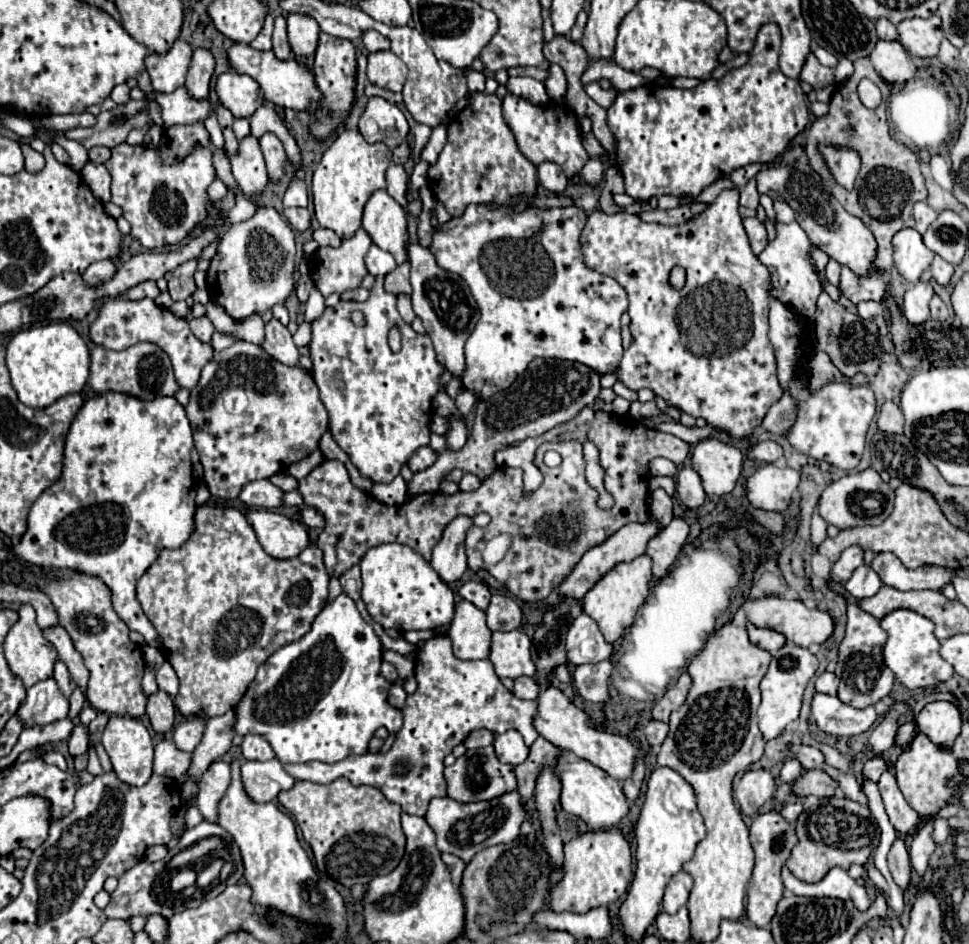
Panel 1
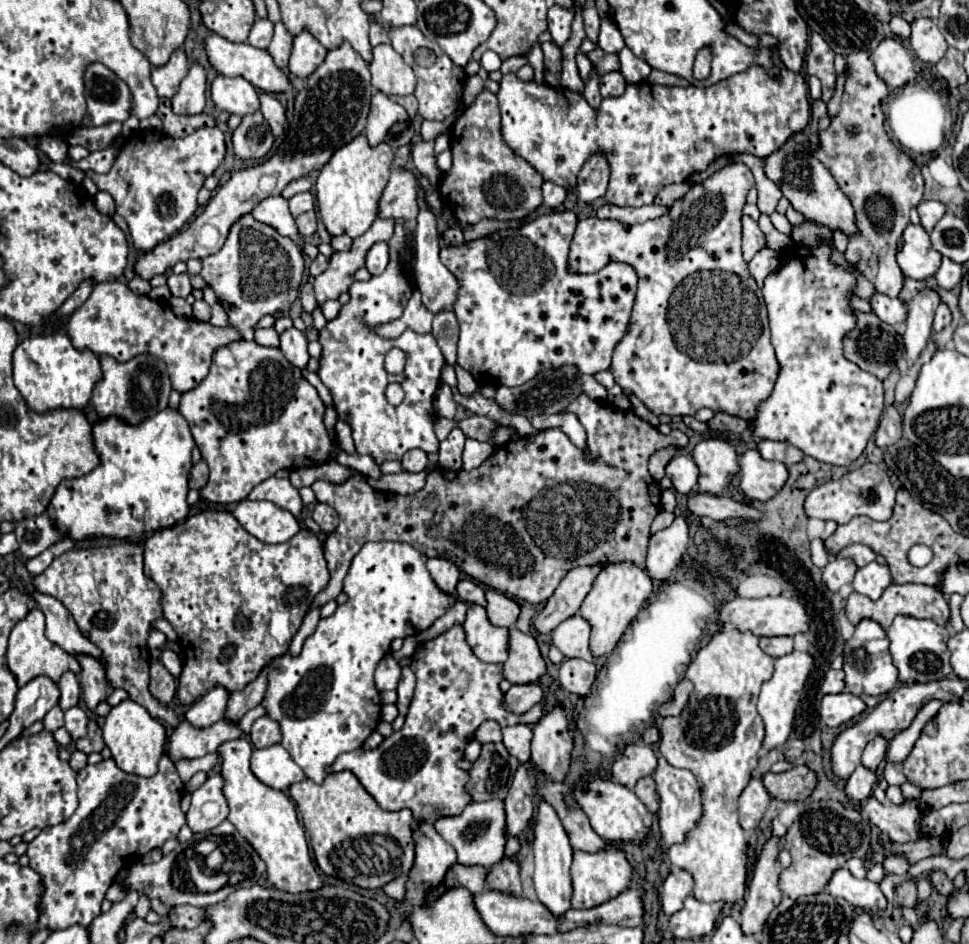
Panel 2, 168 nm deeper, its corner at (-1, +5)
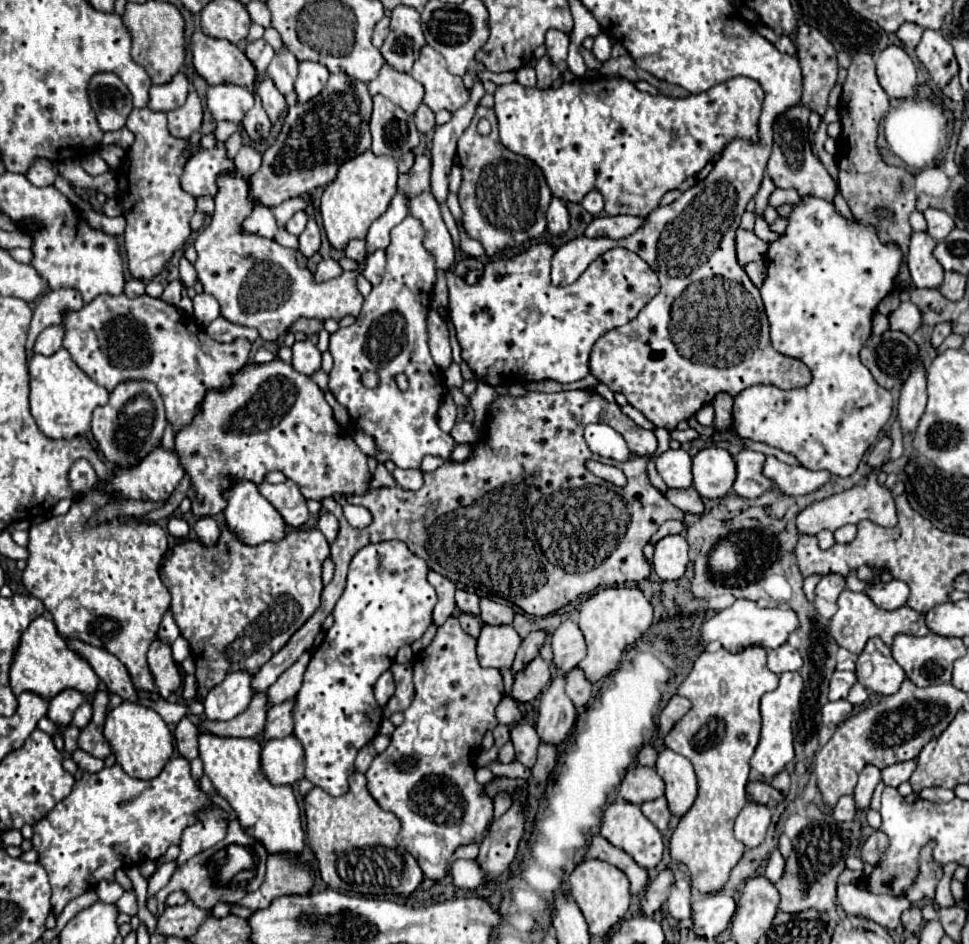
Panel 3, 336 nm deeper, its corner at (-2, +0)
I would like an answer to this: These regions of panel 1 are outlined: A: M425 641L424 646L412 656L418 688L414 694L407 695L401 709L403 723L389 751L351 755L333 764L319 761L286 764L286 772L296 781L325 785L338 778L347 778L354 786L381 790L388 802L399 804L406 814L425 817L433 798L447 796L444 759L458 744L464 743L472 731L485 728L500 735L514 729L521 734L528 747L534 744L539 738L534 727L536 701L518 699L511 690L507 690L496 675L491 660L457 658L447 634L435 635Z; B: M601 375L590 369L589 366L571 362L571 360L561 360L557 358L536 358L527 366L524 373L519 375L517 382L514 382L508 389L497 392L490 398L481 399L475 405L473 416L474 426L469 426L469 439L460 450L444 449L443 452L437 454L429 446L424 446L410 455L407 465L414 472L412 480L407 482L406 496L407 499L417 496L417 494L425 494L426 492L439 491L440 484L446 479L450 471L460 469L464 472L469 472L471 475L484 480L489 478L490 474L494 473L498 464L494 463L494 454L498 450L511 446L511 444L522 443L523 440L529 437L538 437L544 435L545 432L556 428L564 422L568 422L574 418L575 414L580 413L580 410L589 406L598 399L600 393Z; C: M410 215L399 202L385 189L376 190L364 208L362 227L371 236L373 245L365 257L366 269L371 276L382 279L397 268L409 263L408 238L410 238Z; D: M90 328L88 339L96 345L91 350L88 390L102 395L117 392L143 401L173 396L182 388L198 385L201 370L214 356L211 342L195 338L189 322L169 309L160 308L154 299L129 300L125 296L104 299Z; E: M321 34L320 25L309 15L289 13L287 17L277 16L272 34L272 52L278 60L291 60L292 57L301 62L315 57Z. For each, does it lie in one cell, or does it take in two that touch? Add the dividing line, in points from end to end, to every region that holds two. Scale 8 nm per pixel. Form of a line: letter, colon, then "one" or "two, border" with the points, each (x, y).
A: one
B: two, border (438, 454), (432, 465), (414, 473)
C: two, border (373, 245), (375, 244), (387, 251), (397, 264)
D: two, border (96, 347), (121, 350), (140, 341), (155, 343), (169, 358), (175, 382), (180, 388)
E: two, border (286, 18), (287, 41), (293, 56)

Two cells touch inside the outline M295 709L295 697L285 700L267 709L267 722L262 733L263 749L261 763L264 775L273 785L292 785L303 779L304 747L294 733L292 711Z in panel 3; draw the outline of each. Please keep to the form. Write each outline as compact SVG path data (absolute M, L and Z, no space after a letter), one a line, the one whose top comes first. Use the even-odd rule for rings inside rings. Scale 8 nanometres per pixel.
M295 697L285 700L267 709L267 722L262 733L262 740L284 738L294 733L292 711L295 709Z
M292 733L263 742L261 763L264 775L273 785L292 785L303 779L304 747Z

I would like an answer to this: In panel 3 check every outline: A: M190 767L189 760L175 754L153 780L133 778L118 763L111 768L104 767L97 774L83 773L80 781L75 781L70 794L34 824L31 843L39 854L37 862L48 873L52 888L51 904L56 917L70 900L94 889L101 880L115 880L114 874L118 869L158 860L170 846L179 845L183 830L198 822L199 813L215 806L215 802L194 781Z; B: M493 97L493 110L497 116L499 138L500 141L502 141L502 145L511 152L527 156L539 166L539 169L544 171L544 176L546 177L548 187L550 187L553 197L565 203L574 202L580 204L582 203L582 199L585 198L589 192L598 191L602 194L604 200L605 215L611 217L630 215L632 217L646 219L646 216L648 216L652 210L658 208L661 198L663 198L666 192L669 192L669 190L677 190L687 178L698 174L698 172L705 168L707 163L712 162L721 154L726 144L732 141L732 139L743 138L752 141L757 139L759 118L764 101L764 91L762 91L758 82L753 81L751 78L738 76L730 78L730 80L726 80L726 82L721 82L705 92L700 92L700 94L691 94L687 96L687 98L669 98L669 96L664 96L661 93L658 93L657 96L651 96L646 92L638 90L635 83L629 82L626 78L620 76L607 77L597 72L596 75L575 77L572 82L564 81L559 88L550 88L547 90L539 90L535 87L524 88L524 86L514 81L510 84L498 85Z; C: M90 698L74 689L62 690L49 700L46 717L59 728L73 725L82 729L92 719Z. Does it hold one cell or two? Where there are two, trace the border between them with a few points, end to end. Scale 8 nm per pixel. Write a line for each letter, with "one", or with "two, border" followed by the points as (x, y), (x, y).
A: one
B: one
C: two, border (86, 696), (84, 701), (73, 712), (71, 724)

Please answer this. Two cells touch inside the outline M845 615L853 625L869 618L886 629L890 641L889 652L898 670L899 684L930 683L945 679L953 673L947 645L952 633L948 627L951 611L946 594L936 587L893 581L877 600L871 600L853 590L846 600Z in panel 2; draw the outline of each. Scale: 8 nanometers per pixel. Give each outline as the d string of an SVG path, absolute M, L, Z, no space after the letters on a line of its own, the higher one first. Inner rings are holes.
M894 581L877 600L871 600L869 597L853 590L846 600L845 615L853 625L859 623L861 619L869 618L877 621L883 629L891 626L891 622L893 622L896 615L910 615L916 617L916 619L931 619L940 627L948 627L949 620L951 620L948 598L942 591L937 590L936 587L930 587L930 585L917 583L898 584L894 583Z
M896 615L886 632L890 641L889 652L898 670L899 684L930 683L945 679L953 673L947 645L952 633L949 627L940 627L931 619L916 619L910 615Z

